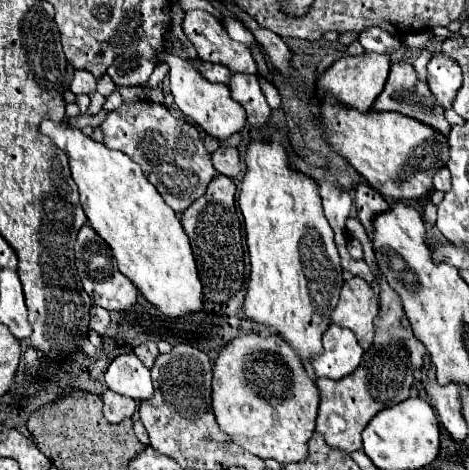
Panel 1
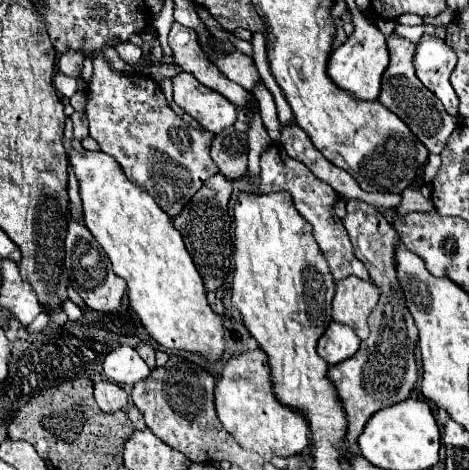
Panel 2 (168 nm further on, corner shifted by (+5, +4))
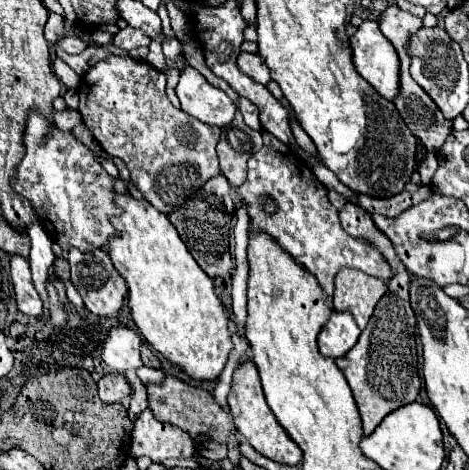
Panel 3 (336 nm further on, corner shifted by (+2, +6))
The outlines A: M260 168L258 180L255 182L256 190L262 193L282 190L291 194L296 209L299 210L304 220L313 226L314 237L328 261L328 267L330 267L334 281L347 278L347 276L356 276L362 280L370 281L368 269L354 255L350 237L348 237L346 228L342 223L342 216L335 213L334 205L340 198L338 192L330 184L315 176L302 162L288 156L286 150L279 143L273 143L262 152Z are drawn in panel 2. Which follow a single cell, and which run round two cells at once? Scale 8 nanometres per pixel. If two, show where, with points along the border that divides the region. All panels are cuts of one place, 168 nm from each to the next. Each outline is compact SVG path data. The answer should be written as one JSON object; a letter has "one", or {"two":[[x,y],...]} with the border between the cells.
{"A":"one"}

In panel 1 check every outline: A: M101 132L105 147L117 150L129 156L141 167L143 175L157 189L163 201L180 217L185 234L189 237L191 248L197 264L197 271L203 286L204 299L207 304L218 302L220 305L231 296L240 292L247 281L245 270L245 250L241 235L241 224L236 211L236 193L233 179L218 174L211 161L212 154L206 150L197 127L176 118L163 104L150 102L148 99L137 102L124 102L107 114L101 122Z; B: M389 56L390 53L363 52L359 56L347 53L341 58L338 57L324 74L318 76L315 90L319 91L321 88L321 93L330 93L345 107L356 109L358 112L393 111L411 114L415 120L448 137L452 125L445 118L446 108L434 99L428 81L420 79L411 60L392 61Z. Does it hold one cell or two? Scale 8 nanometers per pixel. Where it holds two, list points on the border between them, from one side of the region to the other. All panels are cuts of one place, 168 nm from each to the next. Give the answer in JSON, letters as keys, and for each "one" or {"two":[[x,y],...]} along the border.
{"A":{"two":[[217,172],[206,186],[204,193],[178,215]]},"B":{"two":[[391,60],[386,81],[372,103],[371,110]]}}

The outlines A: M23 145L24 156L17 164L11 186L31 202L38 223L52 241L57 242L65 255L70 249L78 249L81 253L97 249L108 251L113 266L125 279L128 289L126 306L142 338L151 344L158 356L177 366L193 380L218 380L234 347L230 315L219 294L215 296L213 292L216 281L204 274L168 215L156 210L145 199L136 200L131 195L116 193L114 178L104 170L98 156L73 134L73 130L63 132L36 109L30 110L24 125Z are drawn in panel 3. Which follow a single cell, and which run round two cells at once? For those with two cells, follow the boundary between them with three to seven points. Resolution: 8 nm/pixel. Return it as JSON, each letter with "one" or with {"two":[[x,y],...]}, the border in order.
{"A":{"two":[[116,193],[113,200],[121,212],[109,220],[117,233],[108,242],[108,250]]}}

